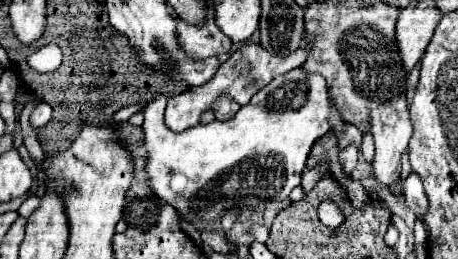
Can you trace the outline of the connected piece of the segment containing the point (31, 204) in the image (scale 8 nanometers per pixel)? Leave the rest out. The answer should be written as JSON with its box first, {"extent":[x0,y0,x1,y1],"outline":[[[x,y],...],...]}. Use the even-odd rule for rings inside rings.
{"extent":[17,195,41,217],"outline":[[[29,195],[23,203],[21,203],[21,207],[17,209],[17,213],[19,213],[19,217],[29,217],[35,209],[37,209],[37,205],[39,205],[39,201],[41,201],[41,197],[37,197],[37,195]]]}

